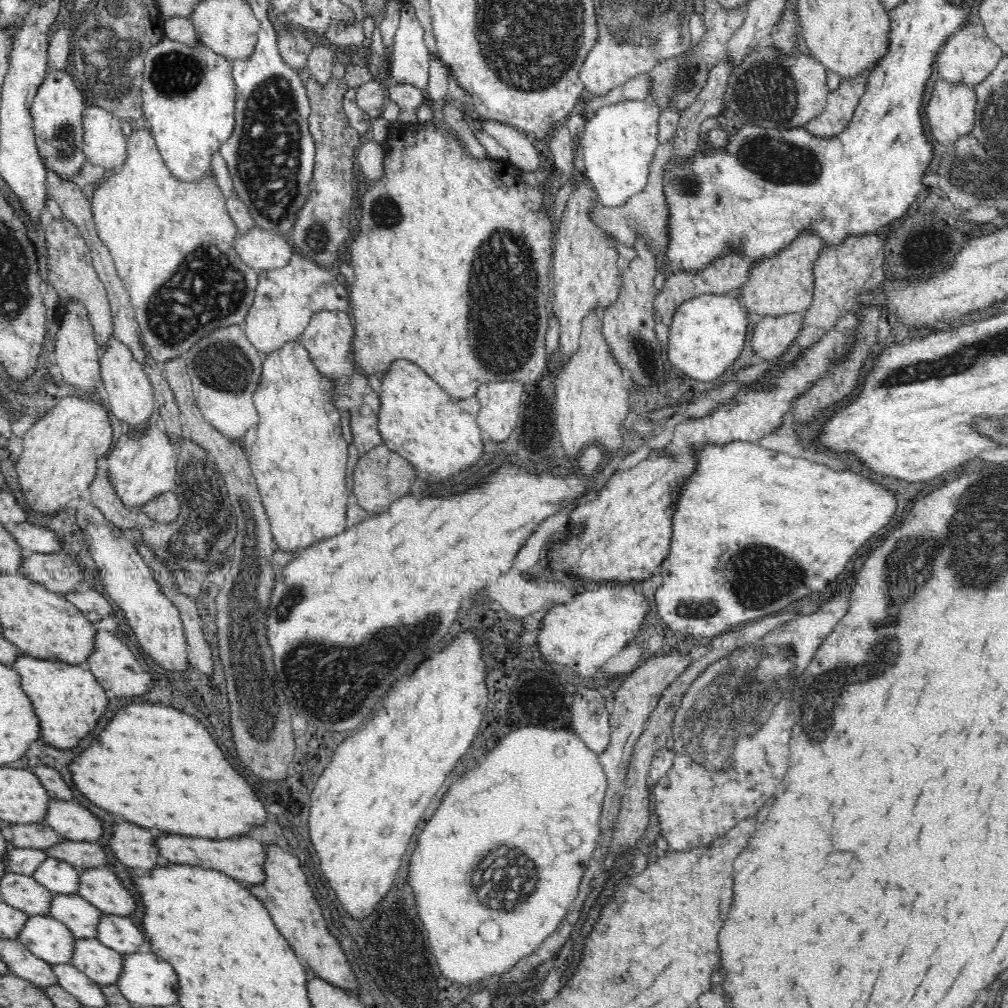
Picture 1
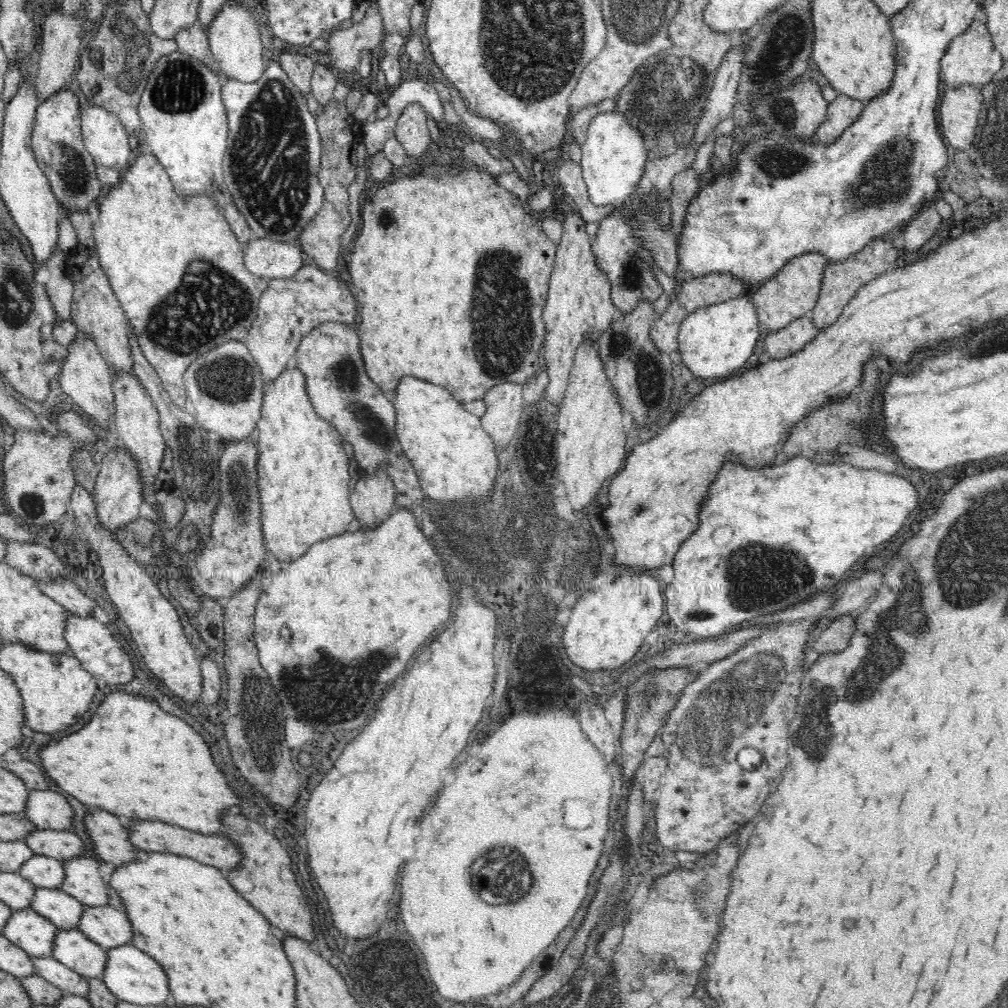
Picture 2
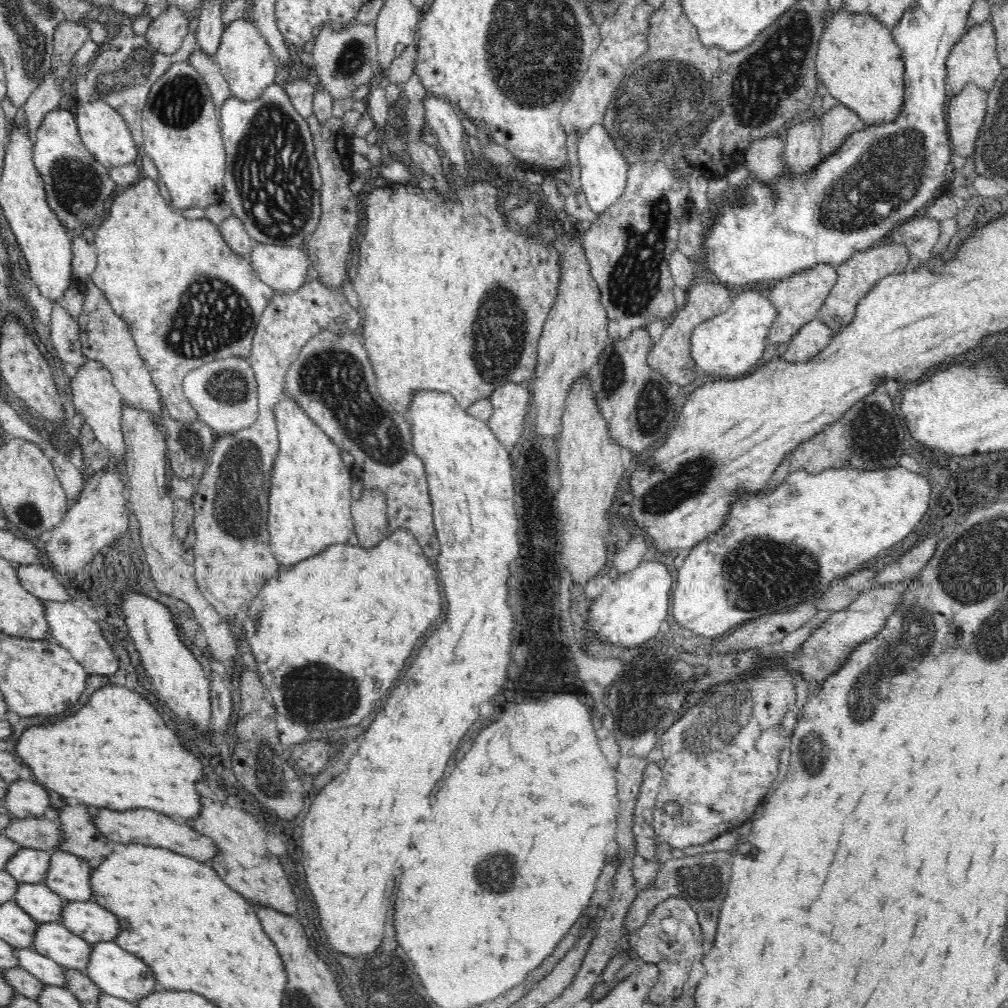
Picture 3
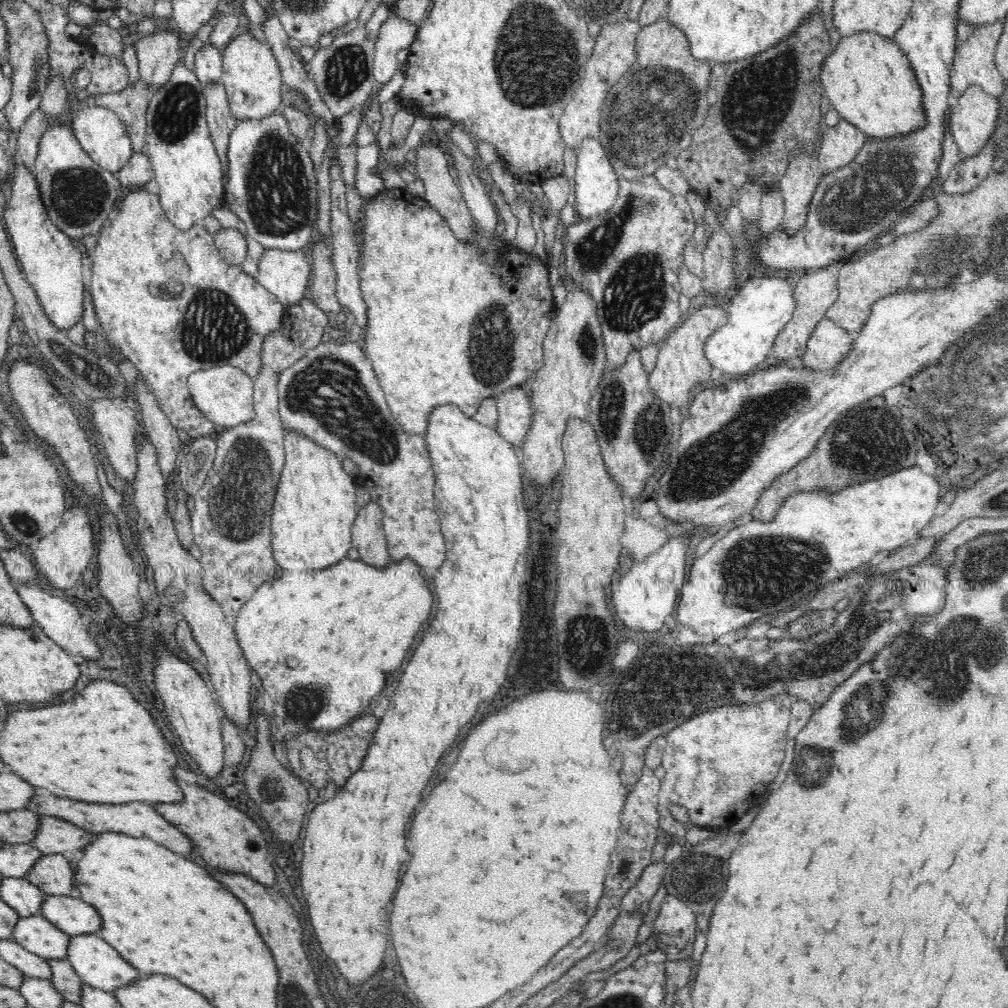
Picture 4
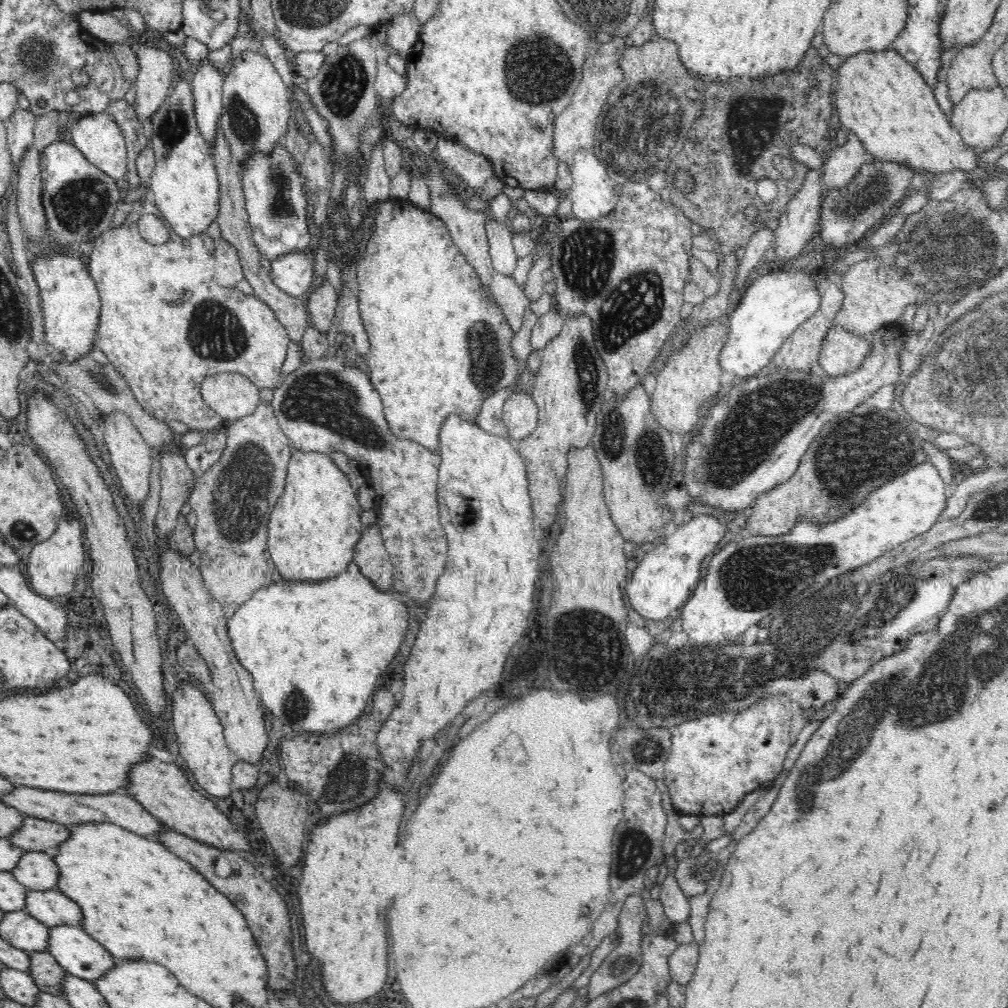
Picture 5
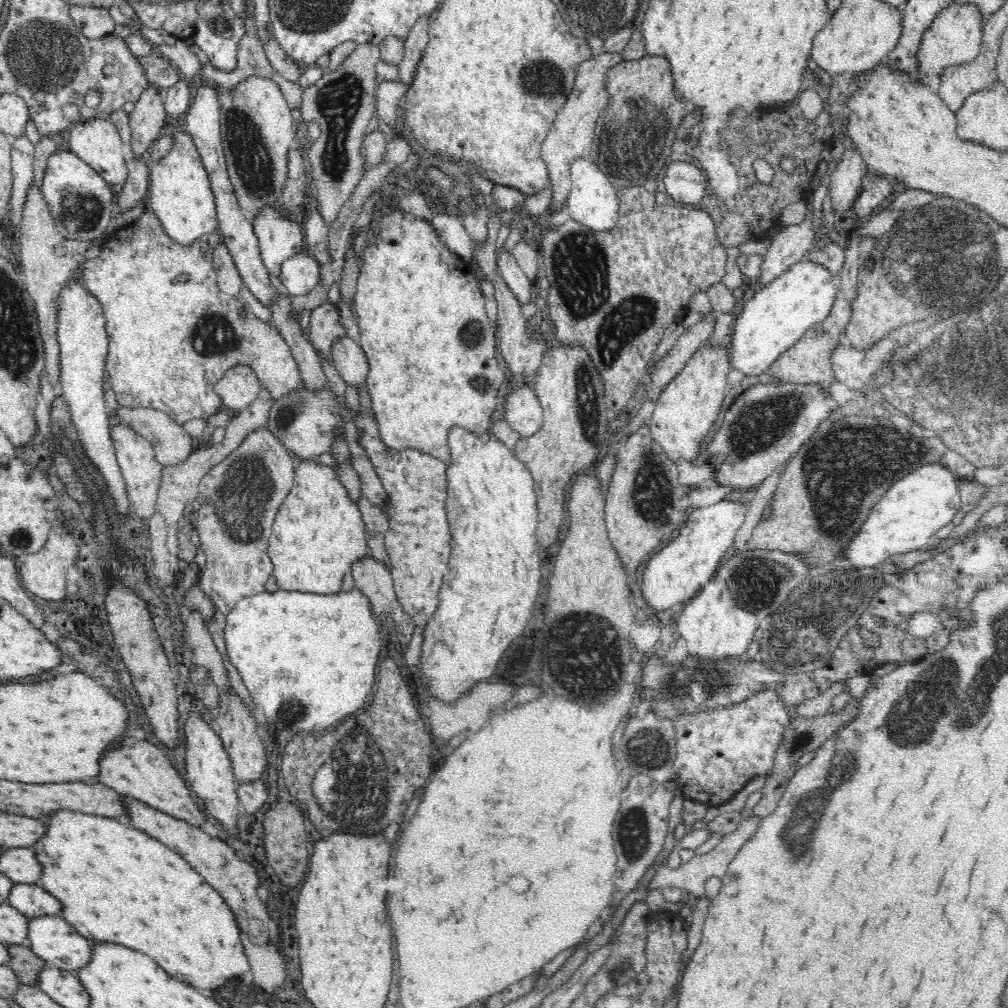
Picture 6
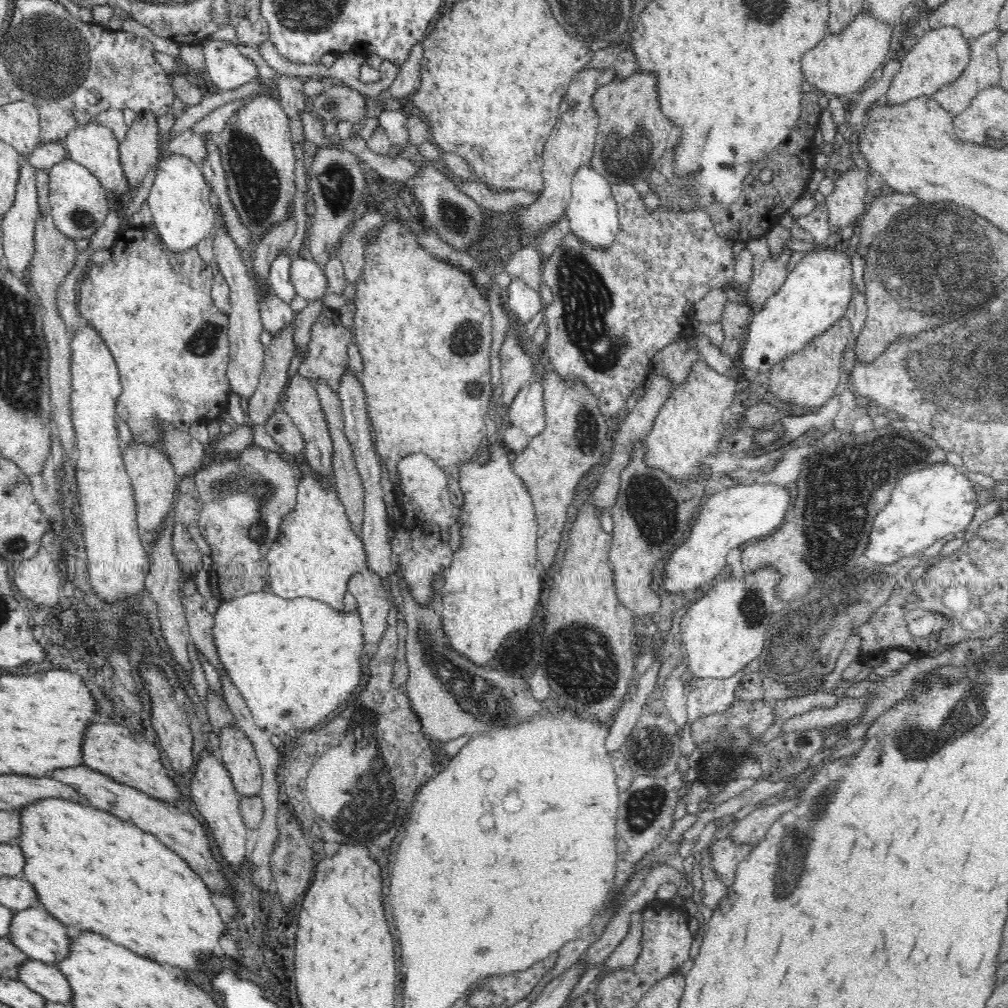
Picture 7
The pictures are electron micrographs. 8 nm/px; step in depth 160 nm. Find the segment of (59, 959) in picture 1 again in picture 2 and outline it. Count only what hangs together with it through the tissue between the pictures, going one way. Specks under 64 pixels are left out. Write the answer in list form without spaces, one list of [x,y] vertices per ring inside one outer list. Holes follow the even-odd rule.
[[[30,906],[13,910],[2,934],[30,957],[51,957],[52,940],[58,932],[54,923],[34,912]]]

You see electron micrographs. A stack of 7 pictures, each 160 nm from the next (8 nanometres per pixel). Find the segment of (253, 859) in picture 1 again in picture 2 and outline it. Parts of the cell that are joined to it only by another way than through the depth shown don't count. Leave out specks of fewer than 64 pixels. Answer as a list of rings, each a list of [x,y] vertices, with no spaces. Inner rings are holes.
[[[134,818],[130,822],[132,822],[132,826],[126,826],[126,829],[128,829],[128,841],[147,853],[169,852],[170,854],[187,856],[202,864],[216,867],[225,872],[230,870],[230,868],[234,868],[234,866],[238,866],[240,860],[242,860],[240,849],[228,837],[223,837],[220,834],[208,835],[194,831],[190,832],[190,830],[180,828],[180,826],[164,824],[160,820],[138,820],[138,818]]]

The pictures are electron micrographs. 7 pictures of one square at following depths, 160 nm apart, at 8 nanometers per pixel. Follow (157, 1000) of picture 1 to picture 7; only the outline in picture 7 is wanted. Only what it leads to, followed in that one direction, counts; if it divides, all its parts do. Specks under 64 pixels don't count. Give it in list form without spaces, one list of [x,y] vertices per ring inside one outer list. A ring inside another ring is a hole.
[[[39,904],[24,910],[13,911],[7,936],[27,958],[55,964],[58,960],[69,956],[70,937],[68,936],[70,934],[70,929],[67,929]]]

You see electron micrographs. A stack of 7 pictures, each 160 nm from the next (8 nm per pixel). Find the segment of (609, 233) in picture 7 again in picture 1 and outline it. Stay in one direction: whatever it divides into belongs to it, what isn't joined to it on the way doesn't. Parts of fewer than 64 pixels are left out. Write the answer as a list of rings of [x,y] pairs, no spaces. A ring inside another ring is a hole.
[[[629,100],[617,104],[604,105],[598,109],[591,120],[586,122],[580,145],[582,158],[581,169],[586,180],[598,195],[598,202],[610,210],[611,207],[626,203],[627,199],[644,190],[648,182],[649,169],[654,159],[657,147],[658,120],[661,114],[660,107],[652,100]]]

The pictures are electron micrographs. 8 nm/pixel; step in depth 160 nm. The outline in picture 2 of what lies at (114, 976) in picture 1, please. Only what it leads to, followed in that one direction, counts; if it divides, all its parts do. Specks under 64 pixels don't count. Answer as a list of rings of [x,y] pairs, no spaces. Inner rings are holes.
[[[78,928],[58,929],[52,940],[52,955],[58,962],[87,978],[102,977],[106,949],[84,936]]]

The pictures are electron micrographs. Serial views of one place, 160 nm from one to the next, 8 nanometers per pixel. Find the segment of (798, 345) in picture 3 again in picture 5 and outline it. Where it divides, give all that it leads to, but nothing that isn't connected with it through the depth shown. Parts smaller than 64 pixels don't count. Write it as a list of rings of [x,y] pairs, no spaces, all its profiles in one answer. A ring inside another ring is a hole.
[[[835,322],[824,339],[819,364],[832,377],[844,376],[861,367],[871,343],[870,338],[856,336]]]

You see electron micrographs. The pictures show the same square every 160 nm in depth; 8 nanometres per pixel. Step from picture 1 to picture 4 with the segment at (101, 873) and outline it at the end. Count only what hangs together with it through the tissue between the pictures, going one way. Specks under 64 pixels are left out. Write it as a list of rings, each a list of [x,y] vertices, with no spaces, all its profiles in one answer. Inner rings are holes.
[[[62,855],[40,856],[34,866],[24,874],[24,878],[45,895],[74,895],[72,863]]]

